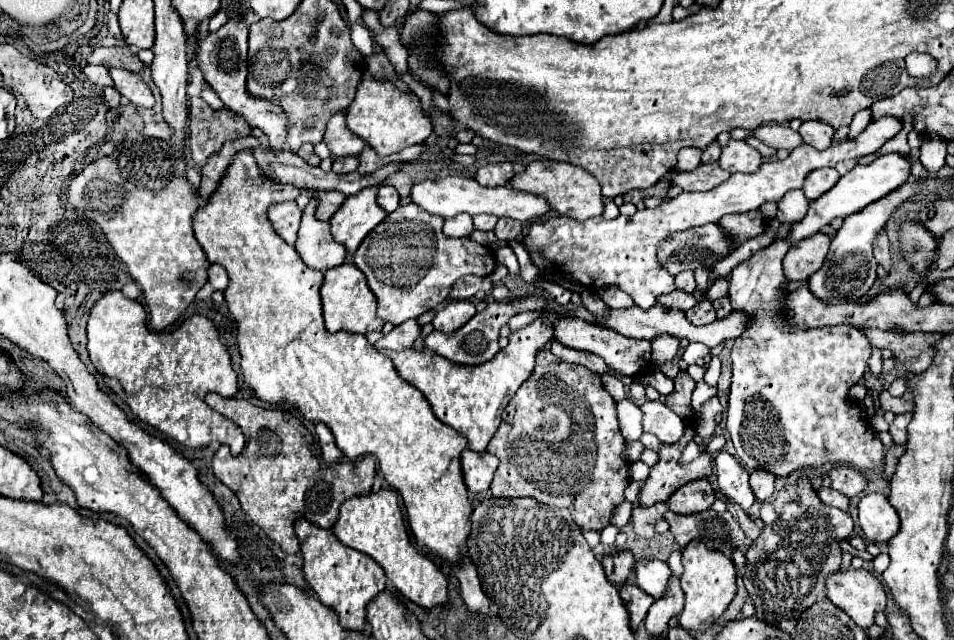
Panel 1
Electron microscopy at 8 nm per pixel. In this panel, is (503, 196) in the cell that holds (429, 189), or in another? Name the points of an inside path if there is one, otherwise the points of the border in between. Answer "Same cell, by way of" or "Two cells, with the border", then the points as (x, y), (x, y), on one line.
Same cell, by way of (466, 196)

